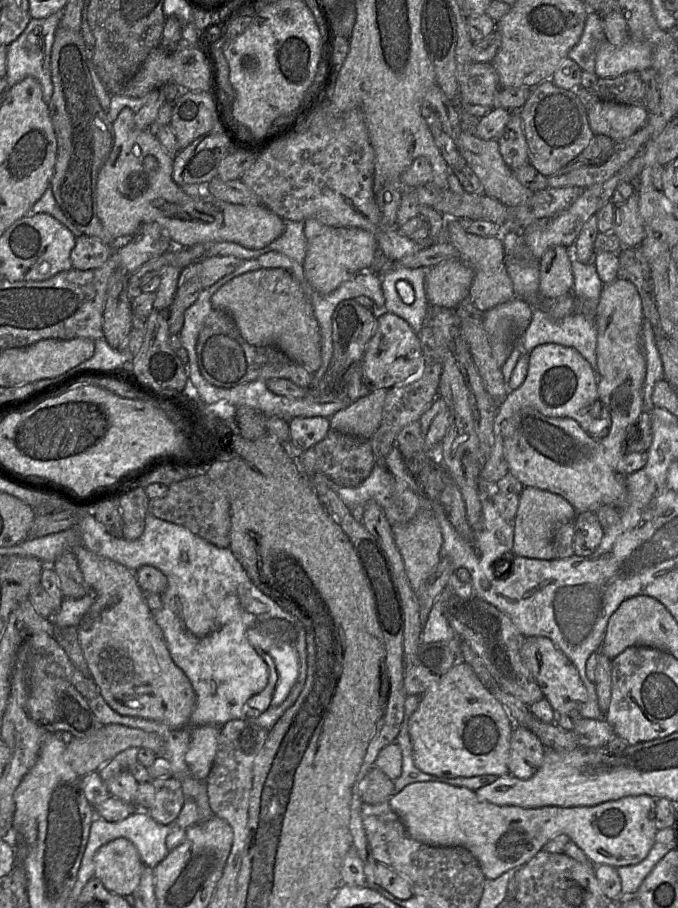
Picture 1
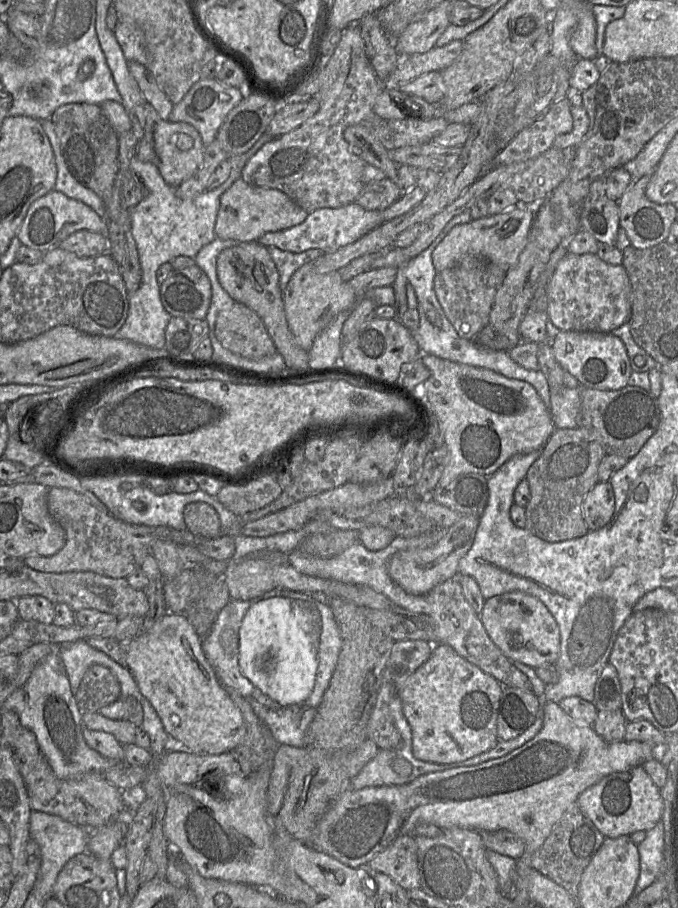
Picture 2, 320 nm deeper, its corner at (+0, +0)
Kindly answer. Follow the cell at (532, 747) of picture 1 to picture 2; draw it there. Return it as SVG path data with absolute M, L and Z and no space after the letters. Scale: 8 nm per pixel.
M503 686L496 721L498 740L508 741L522 734L539 712L539 699L532 690Z

